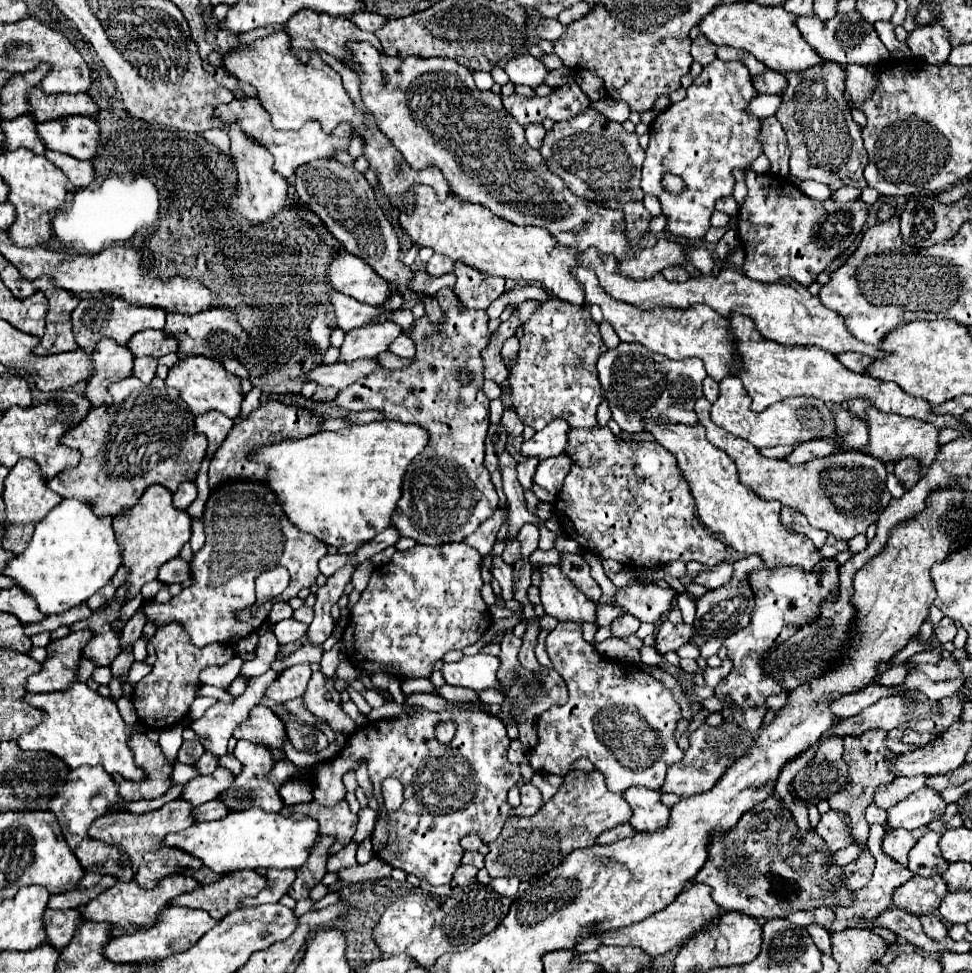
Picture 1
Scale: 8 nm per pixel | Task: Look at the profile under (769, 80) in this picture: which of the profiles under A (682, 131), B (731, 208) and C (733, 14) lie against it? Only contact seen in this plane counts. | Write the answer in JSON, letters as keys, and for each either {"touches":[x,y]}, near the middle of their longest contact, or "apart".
{"A":{"touches":[753,85]},"B":"apart","C":{"touches":[775,71]}}

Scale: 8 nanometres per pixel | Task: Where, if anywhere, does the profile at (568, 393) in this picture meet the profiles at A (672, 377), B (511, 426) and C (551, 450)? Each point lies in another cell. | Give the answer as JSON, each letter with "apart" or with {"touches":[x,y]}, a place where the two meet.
{"A":{"touches":[597,375]},"B":{"touches":[517,416]},"C":{"touches":[553,420]}}

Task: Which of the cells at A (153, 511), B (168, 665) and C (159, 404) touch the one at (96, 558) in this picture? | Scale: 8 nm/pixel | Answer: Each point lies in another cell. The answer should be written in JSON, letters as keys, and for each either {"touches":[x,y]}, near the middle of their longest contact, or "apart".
{"A":{"touches":[117,541]},"B":"apart","C":{"touches":[89,506]}}

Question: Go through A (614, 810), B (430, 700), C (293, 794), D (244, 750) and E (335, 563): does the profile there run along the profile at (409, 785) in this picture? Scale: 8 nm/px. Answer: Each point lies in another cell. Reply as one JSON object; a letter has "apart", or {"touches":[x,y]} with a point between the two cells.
{"A":{"touches":[500,831]},"B":{"touches":[429,709]},"C":{"touches":[304,779]},"D":{"touches":[267,777]},"E":"apart"}

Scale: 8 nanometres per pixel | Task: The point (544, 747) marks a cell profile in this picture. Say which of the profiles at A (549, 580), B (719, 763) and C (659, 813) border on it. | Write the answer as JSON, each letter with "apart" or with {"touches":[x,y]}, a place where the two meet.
{"A":{"touches":[570,621]},"B":{"touches":[668,768]},"C":{"touches":[641,786]}}

